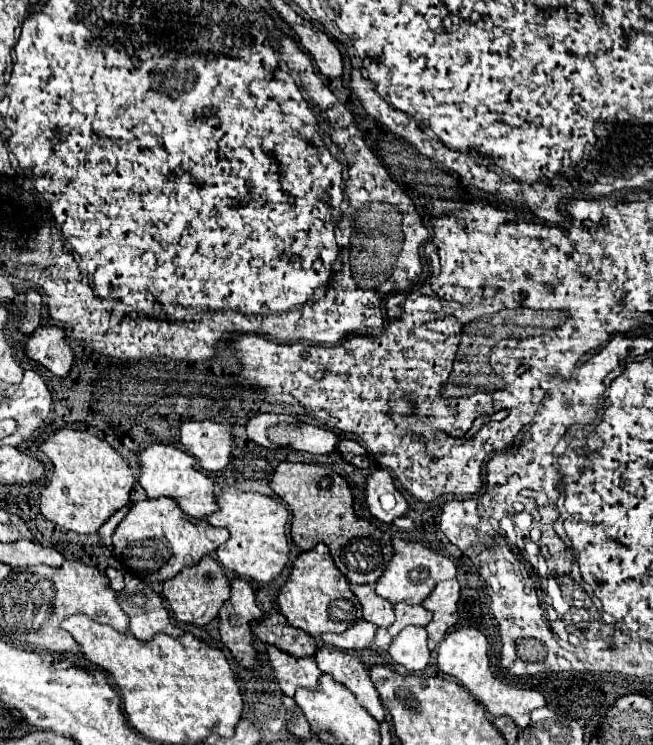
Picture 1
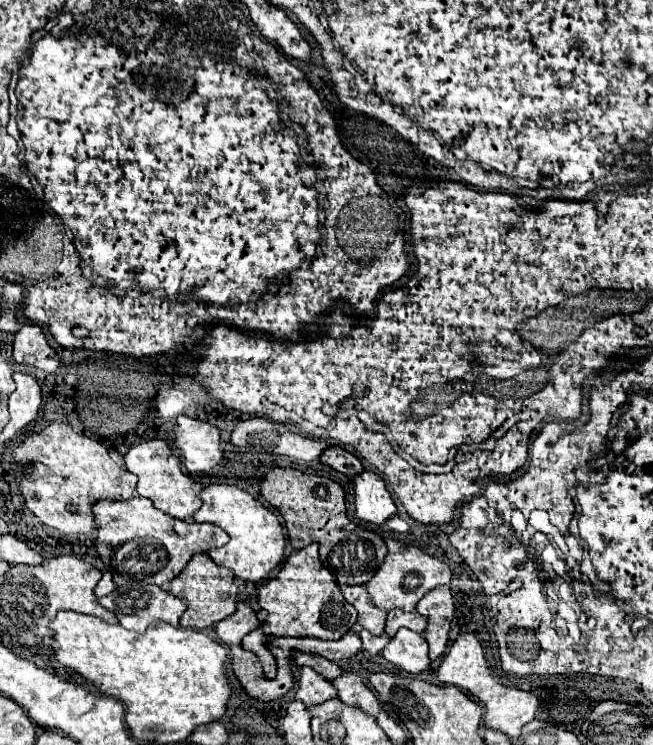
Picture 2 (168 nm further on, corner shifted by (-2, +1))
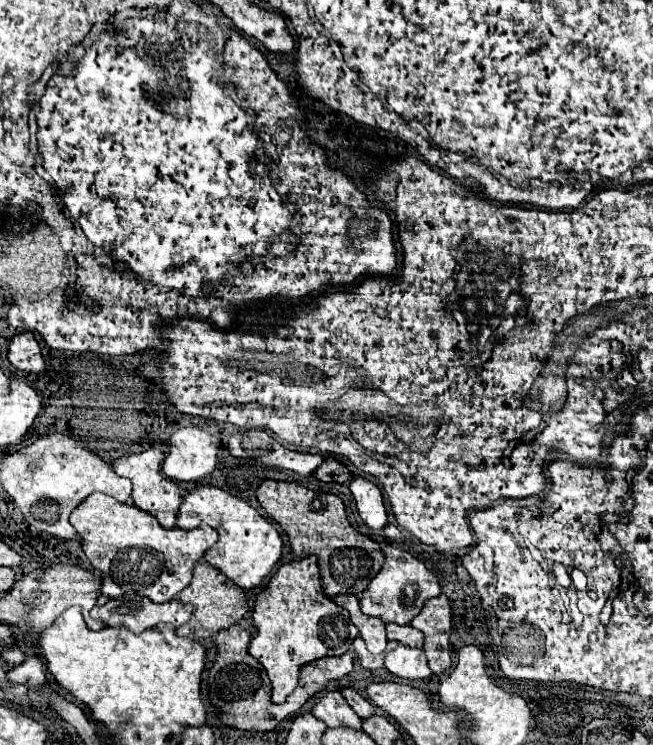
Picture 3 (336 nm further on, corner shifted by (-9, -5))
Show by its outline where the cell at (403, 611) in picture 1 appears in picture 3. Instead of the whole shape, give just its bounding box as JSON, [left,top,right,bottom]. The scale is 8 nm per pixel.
[387,623,423,647]

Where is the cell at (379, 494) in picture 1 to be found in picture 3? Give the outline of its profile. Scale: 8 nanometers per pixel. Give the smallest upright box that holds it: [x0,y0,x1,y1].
[349,477,389,529]

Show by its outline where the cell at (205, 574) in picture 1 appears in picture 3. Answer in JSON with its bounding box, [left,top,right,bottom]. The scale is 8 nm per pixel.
[177,561,249,639]

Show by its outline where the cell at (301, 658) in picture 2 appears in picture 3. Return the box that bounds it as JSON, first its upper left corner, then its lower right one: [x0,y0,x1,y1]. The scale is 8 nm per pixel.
[341,687,375,717]

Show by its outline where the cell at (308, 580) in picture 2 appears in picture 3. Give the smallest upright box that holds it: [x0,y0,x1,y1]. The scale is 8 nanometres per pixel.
[249,555,359,703]

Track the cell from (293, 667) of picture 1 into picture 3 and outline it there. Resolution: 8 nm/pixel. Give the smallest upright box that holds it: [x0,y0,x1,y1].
[313,691,361,729]

